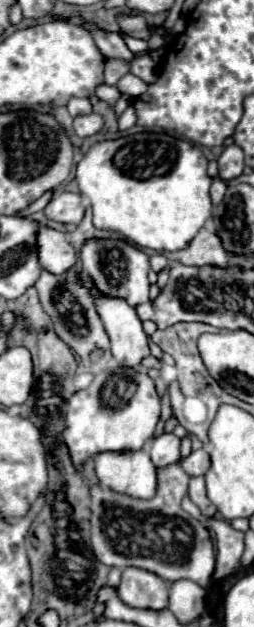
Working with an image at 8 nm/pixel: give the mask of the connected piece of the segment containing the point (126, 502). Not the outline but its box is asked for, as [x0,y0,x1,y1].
[91,437,215,587]

